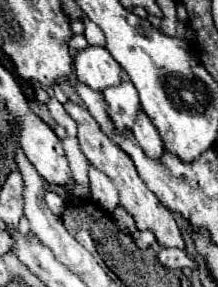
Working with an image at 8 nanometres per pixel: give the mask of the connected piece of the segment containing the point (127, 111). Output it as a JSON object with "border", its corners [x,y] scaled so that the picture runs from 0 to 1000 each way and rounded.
{"border":[[[569,279],[550,300],[486,307],[477,334],[495,355],[495,397],[532,446],[596,453],[606,418],[624,418],[624,390],[642,383],[642,348],[615,293],[596,279]]]}

